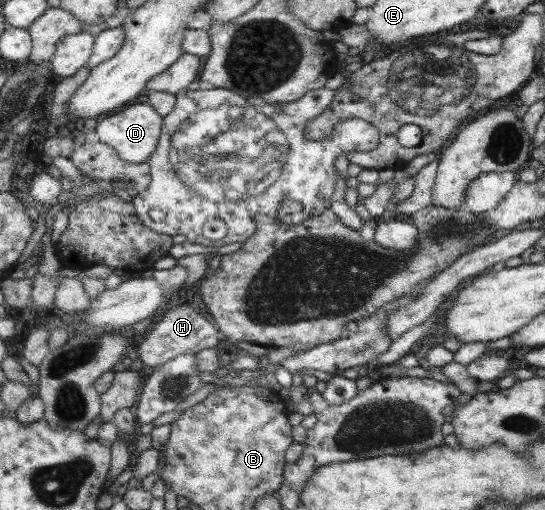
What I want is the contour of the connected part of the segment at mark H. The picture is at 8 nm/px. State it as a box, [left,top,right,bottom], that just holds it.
[138,303,222,369]

